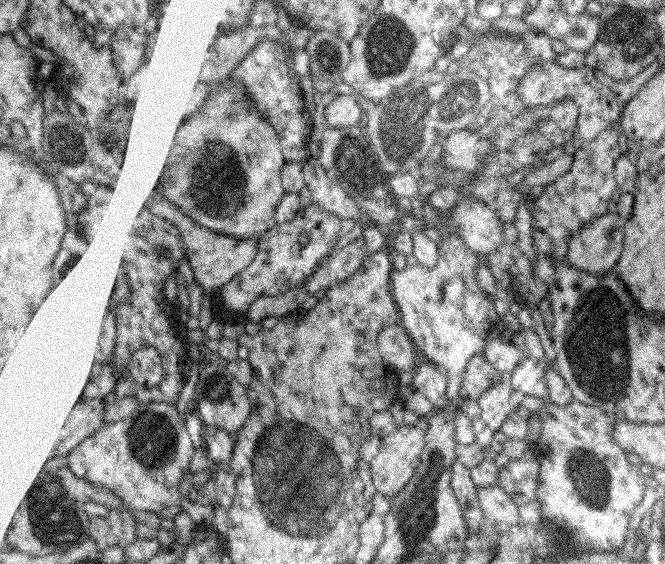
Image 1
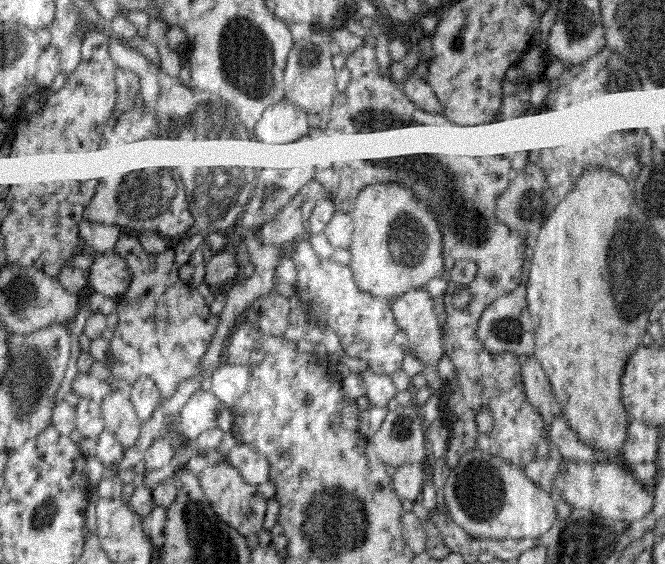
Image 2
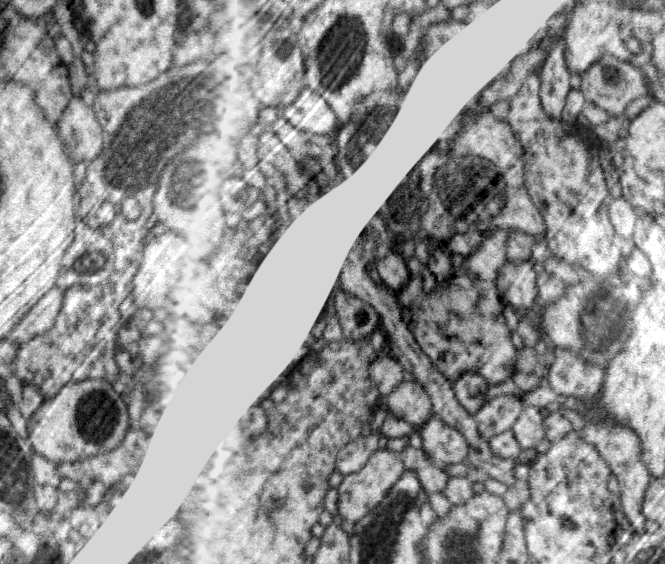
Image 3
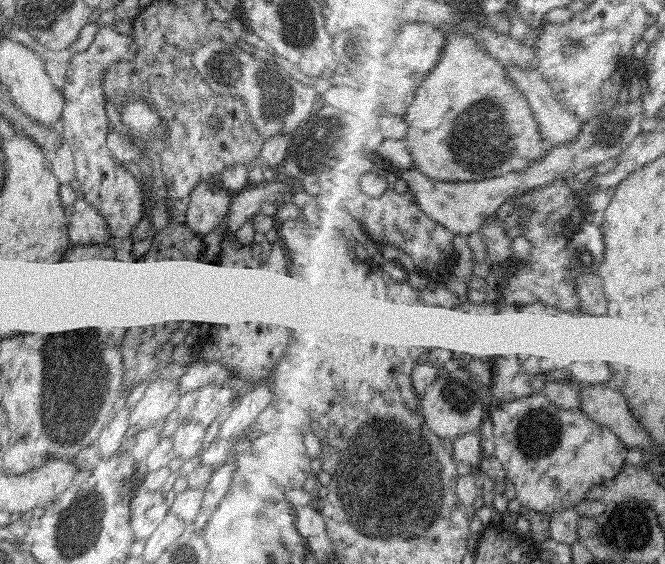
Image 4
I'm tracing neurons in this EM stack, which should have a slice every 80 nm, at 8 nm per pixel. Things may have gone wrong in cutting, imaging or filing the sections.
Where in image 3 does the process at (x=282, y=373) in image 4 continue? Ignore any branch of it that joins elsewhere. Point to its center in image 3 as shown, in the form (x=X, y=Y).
(x=385, y=374)

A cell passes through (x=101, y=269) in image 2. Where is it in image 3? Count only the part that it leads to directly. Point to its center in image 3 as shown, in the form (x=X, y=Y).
(x=517, y=287)

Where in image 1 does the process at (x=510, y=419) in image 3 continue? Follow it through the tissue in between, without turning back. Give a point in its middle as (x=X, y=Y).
(x=495, y=401)

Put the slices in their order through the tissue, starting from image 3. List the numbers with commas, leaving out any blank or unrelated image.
3, 2, 1, 4

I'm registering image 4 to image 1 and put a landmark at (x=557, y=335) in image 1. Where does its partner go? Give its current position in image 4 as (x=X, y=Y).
(x=123, y=364)

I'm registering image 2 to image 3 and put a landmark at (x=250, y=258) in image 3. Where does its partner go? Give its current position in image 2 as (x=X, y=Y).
(x=322, y=304)

